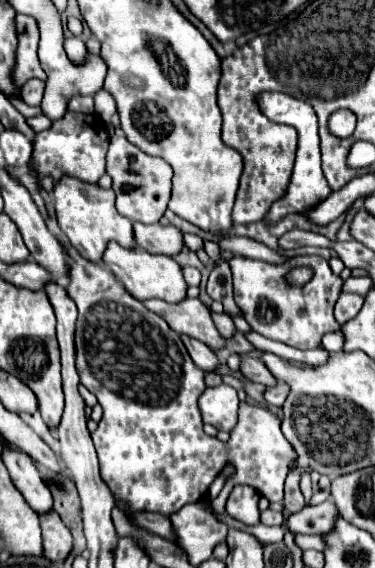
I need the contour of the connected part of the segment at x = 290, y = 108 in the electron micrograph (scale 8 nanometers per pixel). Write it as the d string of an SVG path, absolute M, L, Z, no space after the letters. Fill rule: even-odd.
M264 92L264 94L258 96L258 100L260 100L261 112L270 121L294 126L296 132L298 132L296 162L294 162L290 184L288 184L284 196L279 199L282 204L279 201L273 203L270 210L268 210L268 214L264 216L264 220L272 226L272 224L280 222L284 216L308 212L308 208L312 208L312 204L320 204L320 200L324 200L324 196L330 196L332 190L328 188L328 182L324 180L324 174L322 174L318 120L316 120L314 108L306 100L298 100L298 98L290 96L290 94L284 94L284 92Z

